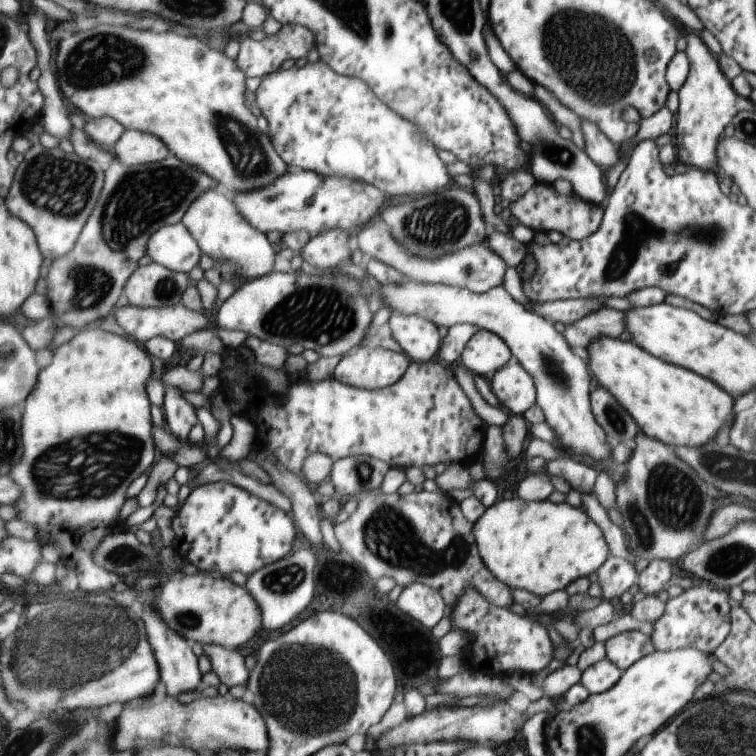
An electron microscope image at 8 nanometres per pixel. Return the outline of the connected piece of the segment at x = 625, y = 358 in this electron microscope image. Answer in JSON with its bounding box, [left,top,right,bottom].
[586,337,734,446]

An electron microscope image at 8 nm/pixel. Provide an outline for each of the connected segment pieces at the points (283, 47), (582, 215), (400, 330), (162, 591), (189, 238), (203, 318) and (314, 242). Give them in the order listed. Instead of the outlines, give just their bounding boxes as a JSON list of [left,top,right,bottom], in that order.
[[238,24,315,78],[509,182,605,241],[389,311,440,362],[155,572,262,649],[148,222,203,273],[114,304,210,343],[296,229,350,270]]

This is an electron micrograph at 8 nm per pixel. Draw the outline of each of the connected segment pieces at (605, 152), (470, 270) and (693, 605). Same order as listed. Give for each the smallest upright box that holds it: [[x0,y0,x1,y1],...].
[[582,119,624,170],[355,216,509,294],[651,582,731,654]]

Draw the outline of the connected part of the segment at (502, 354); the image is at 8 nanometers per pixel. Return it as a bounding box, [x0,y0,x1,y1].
[459,329,512,383]

